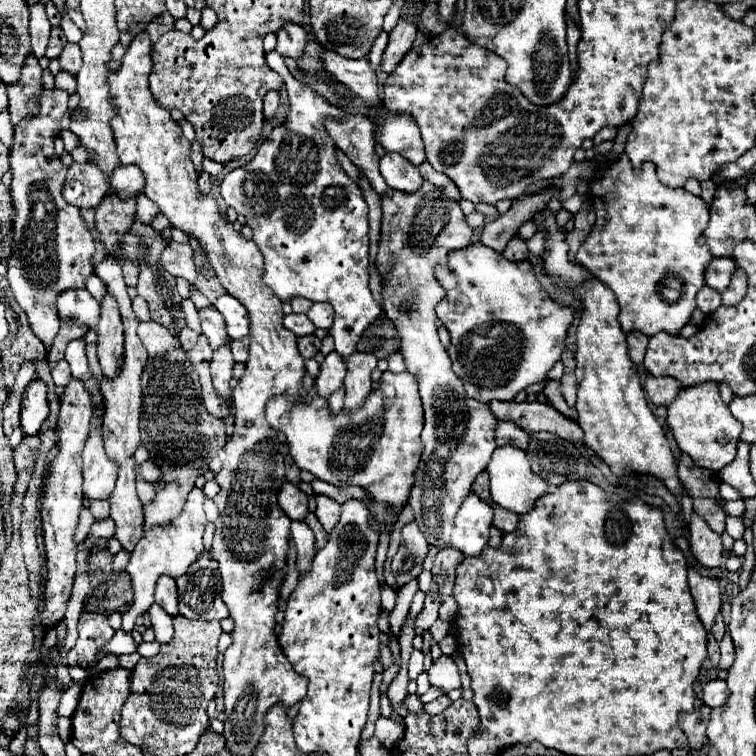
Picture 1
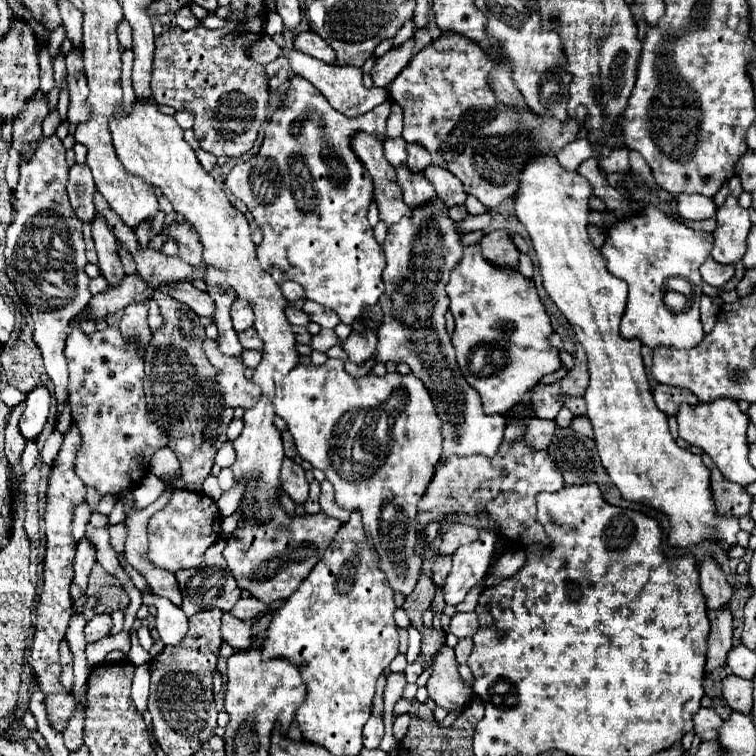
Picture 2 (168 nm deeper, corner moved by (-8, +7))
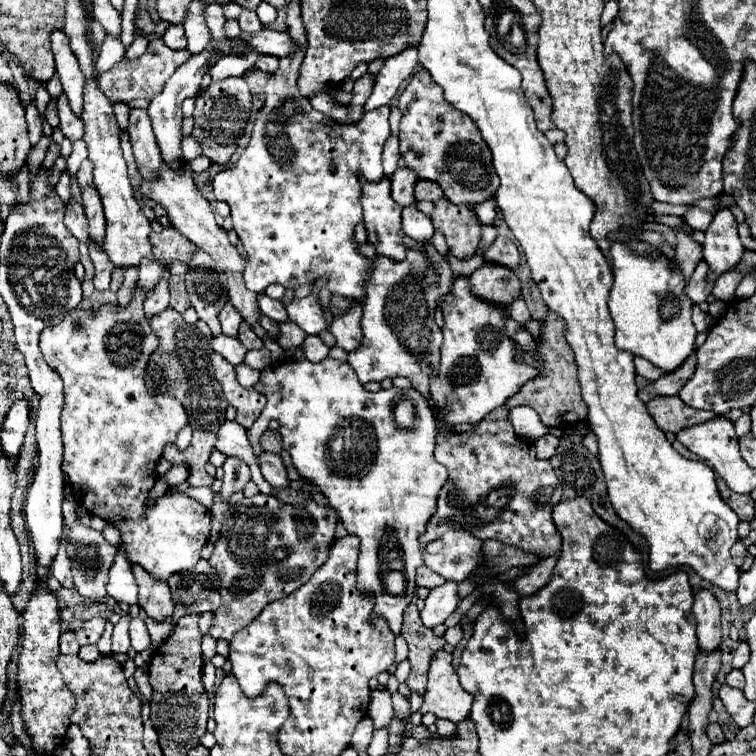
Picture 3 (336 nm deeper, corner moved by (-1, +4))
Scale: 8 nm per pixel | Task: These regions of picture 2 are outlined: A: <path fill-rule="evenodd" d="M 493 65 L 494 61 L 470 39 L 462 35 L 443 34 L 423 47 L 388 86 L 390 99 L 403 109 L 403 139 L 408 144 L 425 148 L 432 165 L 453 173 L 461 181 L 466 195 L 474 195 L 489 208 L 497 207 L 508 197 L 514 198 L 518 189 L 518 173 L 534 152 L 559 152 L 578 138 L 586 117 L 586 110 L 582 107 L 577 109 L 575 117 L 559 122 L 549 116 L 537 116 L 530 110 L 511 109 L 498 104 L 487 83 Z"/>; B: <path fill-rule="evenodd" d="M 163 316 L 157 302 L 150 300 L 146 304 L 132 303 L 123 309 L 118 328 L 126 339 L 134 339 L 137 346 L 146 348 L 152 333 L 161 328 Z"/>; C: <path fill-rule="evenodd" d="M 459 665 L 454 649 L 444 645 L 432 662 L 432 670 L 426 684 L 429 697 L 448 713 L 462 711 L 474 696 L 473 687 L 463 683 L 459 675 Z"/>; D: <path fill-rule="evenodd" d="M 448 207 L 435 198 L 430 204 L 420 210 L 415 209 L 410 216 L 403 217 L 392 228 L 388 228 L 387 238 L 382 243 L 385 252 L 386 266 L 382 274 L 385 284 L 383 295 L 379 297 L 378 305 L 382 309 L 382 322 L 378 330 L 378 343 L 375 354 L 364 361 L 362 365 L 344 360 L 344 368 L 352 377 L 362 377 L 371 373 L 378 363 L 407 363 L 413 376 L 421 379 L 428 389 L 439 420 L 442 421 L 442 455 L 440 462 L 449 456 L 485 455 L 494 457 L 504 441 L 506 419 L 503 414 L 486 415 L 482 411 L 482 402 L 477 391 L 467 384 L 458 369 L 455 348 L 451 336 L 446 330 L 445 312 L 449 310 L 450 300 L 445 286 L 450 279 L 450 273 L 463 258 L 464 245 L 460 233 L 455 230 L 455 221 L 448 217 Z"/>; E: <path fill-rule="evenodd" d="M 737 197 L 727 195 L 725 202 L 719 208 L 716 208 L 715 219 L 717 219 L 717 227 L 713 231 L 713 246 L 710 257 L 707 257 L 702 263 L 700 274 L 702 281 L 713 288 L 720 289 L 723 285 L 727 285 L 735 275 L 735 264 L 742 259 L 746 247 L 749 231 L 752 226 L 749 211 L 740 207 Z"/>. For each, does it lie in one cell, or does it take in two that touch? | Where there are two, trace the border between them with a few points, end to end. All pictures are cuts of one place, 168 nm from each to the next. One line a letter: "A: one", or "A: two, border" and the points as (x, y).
A: one
B: two, border (145, 304), (148, 306), (147, 326), (152, 332)
C: one
D: one
E: two, border (710, 257), (723, 264), (730, 263), (734, 266)

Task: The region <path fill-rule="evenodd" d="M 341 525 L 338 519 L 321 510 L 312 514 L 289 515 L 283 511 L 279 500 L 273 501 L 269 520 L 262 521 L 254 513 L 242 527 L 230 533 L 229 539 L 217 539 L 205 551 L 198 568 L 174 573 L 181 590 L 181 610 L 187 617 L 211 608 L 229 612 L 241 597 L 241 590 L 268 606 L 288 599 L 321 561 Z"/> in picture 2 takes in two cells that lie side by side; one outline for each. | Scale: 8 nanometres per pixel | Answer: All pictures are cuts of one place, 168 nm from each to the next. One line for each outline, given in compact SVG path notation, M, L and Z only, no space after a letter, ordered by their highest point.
M276 500L270 506L269 520L262 521L254 513L242 527L230 533L222 556L238 589L270 606L288 599L299 588L299 584L321 561L341 525L338 519L321 510L312 514L289 515Z
M220 538L205 551L202 564L198 568L182 569L174 573L175 578L181 590L182 605L181 610L187 617L193 616L194 613L218 608L221 611L229 612L241 597L241 590L238 589L236 581L226 568L226 561L222 553L226 546L226 539Z

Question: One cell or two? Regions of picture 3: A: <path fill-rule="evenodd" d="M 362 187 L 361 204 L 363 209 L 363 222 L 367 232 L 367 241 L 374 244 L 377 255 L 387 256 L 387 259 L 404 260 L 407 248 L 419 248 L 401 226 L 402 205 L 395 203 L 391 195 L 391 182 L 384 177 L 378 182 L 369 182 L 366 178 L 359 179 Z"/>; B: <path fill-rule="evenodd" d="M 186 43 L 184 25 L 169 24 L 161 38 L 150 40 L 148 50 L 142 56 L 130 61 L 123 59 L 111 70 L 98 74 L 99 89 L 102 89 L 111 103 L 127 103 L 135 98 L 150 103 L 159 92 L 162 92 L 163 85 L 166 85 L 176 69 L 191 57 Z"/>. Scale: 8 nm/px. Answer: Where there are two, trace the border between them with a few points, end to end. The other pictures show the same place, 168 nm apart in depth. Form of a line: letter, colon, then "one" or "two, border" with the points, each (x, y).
A: one
B: two, border (161, 37), (170, 47), (185, 49)

